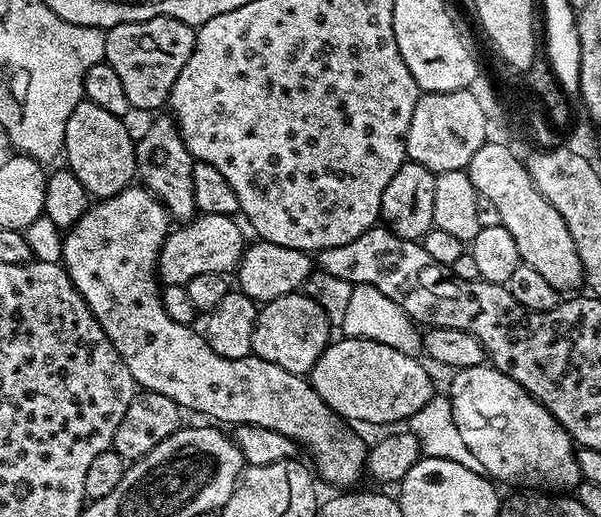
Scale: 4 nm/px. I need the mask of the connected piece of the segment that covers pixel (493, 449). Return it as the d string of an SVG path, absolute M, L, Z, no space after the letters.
M488 363L458 369L450 377L447 399L452 405L452 418L463 443L492 480L525 491L569 493L576 490L583 478L575 443L525 388Z

